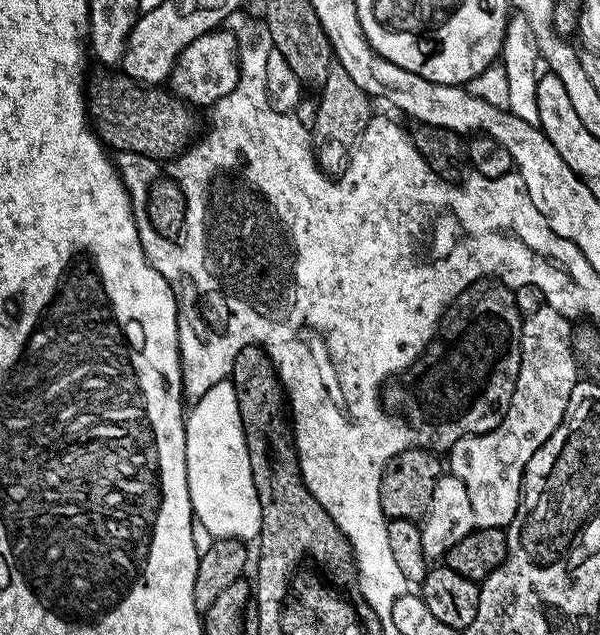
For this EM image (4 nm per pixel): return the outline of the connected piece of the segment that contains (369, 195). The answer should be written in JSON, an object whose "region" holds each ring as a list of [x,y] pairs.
{"region":[[[256,22],[256,24],[243,24],[237,31],[237,59],[239,61],[239,81],[237,86],[231,91],[228,96],[221,98],[215,104],[210,105],[209,112],[211,112],[211,129],[204,134],[203,137],[196,139],[194,143],[188,147],[186,152],[179,153],[175,157],[173,163],[170,165],[171,171],[169,171],[169,176],[171,179],[175,180],[177,186],[181,188],[181,193],[183,193],[185,198],[185,220],[183,226],[182,235],[176,240],[166,240],[157,232],[155,229],[150,231],[139,231],[139,237],[141,238],[141,246],[145,250],[145,258],[153,266],[153,270],[157,270],[161,274],[161,278],[165,278],[165,282],[169,282],[169,286],[173,290],[175,295],[175,301],[177,302],[177,310],[179,311],[179,364],[183,367],[183,394],[188,401],[194,402],[201,398],[201,394],[205,394],[205,390],[209,390],[209,386],[217,386],[217,382],[228,379],[231,374],[231,367],[233,362],[237,358],[239,351],[247,344],[257,344],[263,351],[269,354],[269,358],[273,362],[273,366],[277,370],[279,375],[279,381],[283,383],[283,391],[287,397],[287,403],[289,405],[289,415],[291,418],[291,423],[293,425],[293,431],[295,434],[295,449],[299,455],[299,465],[301,466],[301,474],[303,475],[303,481],[305,486],[313,494],[313,498],[317,498],[317,502],[321,502],[321,506],[325,506],[325,510],[329,514],[329,518],[333,518],[333,522],[337,522],[337,526],[341,530],[341,534],[345,534],[345,538],[351,544],[351,552],[355,556],[355,570],[357,573],[357,587],[360,592],[364,594],[372,594],[371,592],[391,592],[390,594],[403,594],[408,591],[409,582],[405,578],[405,574],[401,574],[401,569],[397,566],[397,561],[393,558],[393,549],[389,547],[389,534],[387,533],[387,522],[389,517],[381,510],[381,474],[383,473],[383,465],[388,464],[390,460],[397,454],[404,452],[406,448],[412,447],[413,437],[411,434],[411,429],[407,427],[406,423],[398,415],[391,414],[392,416],[387,416],[388,409],[384,407],[381,403],[381,389],[390,381],[392,378],[398,377],[400,373],[411,367],[420,356],[423,355],[423,351],[426,350],[427,345],[431,343],[432,340],[436,339],[437,329],[440,327],[441,321],[444,319],[445,313],[451,303],[451,301],[456,300],[458,296],[461,295],[464,290],[471,284],[482,281],[484,278],[490,278],[492,281],[503,283],[505,280],[511,280],[511,289],[517,289],[523,286],[523,280],[531,280],[531,276],[539,276],[539,287],[537,290],[541,290],[544,301],[548,296],[551,296],[550,300],[555,300],[555,292],[551,292],[551,280],[543,280],[543,276],[567,276],[567,272],[571,272],[571,260],[579,260],[579,256],[575,256],[575,249],[577,246],[573,246],[573,242],[569,242],[565,238],[561,238],[557,234],[553,234],[553,230],[549,225],[546,224],[543,228],[535,222],[533,218],[533,210],[527,206],[531,200],[525,200],[523,196],[517,196],[517,204],[513,204],[513,210],[511,206],[507,208],[507,216],[511,216],[511,212],[515,212],[515,226],[517,230],[513,232],[511,230],[511,220],[507,220],[507,232],[515,234],[519,240],[503,240],[505,236],[511,236],[511,234],[503,234],[503,226],[501,222],[503,220],[497,220],[499,226],[475,226],[477,230],[473,232],[472,240],[455,240],[455,226],[453,226],[453,210],[449,208],[447,204],[447,191],[452,188],[452,183],[446,180],[440,173],[432,170],[431,167],[421,158],[421,154],[417,154],[415,149],[415,143],[412,142],[408,129],[403,129],[401,125],[394,124],[391,120],[386,120],[385,117],[376,115],[368,124],[365,126],[365,130],[359,135],[359,140],[355,143],[354,148],[351,149],[351,155],[345,165],[345,167],[338,173],[339,180],[330,180],[328,173],[324,169],[320,168],[318,160],[315,159],[315,149],[311,142],[311,134],[308,125],[302,124],[298,120],[298,115],[288,114],[285,112],[279,112],[272,104],[267,100],[267,87],[265,86],[265,62],[269,62],[269,54],[272,51],[271,39],[269,38],[269,30],[267,25],[262,22]]]}

